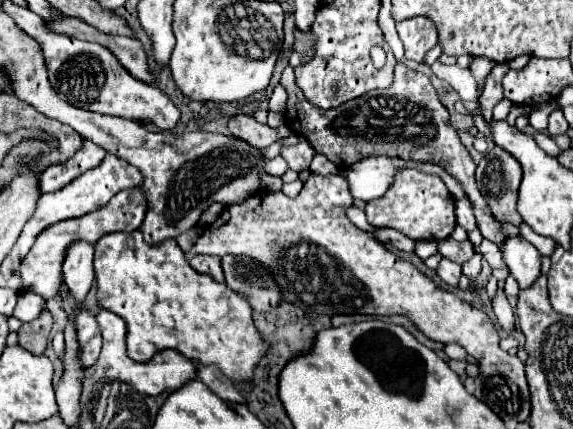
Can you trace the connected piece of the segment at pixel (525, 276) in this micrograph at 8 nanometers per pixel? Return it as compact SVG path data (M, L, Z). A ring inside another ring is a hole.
M507 238L507 244L503 244L503 260L521 290L531 288L541 274L541 256L525 238Z

